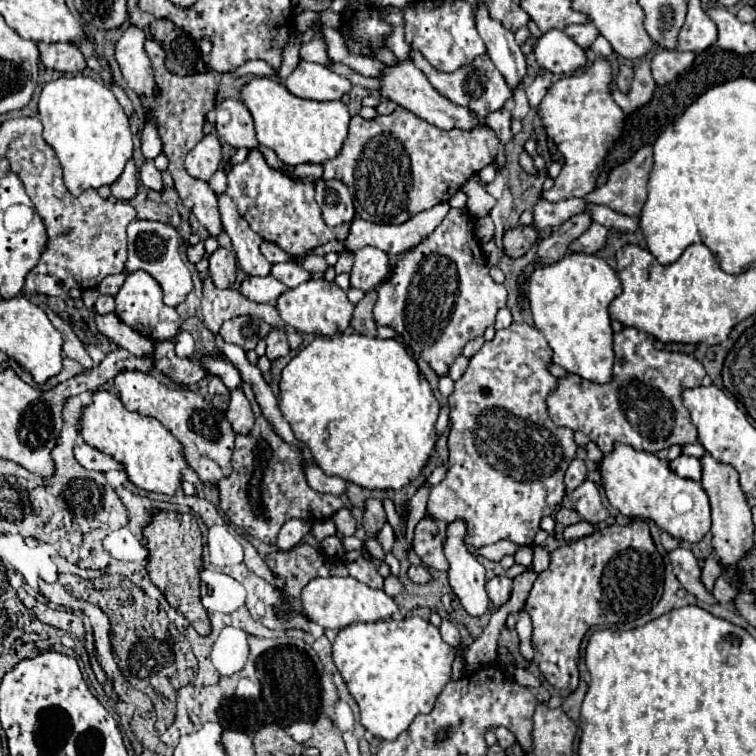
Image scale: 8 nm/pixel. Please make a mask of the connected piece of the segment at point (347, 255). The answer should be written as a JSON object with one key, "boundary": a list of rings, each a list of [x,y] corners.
{"boundary":[[[344,252],[340,258],[338,258],[338,262],[336,262],[336,274],[350,274],[350,270],[352,270],[352,264],[354,264],[354,254],[352,252]]]}

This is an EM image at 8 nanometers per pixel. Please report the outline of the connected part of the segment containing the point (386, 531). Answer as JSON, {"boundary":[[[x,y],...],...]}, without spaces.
{"boundary":[[[386,522],[384,524],[384,528],[382,528],[382,532],[378,534],[378,540],[380,540],[380,544],[382,544],[382,548],[384,548],[384,552],[390,552],[392,550],[392,546],[394,546],[394,528]]]}

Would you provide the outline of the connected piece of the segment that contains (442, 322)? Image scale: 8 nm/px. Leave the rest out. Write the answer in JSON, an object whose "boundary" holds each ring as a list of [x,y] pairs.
{"boundary":[[[451,208],[442,224],[424,242],[420,242],[420,246],[396,258],[396,264],[398,266],[392,278],[380,284],[380,288],[376,290],[378,300],[374,306],[374,320],[380,326],[390,326],[392,330],[396,330],[412,346],[412,350],[416,350],[422,360],[432,366],[438,376],[448,374],[448,368],[452,366],[456,356],[462,354],[466,342],[482,336],[484,330],[494,324],[496,312],[504,308],[508,300],[506,288],[502,284],[496,284],[488,274],[486,258],[474,236],[474,220],[463,208]]]}

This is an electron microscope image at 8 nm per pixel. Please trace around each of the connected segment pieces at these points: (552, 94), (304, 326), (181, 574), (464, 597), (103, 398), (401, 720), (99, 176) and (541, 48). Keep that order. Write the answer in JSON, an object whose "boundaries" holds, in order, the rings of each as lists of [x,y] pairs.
{"boundaries":[[[[598,58],[582,74],[572,74],[556,80],[538,106],[542,128],[558,146],[566,164],[554,180],[552,190],[544,190],[542,198],[548,202],[562,202],[568,198],[584,198],[596,190],[596,180],[604,166],[608,148],[618,140],[624,126],[624,112],[612,98],[614,70],[604,58]]],[[[324,278],[306,280],[298,288],[286,290],[278,300],[276,308],[282,320],[302,334],[316,334],[316,336],[334,336],[344,332],[350,326],[350,318],[354,306],[348,302],[346,292],[342,292],[334,282],[326,282]]],[[[156,512],[152,524],[144,528],[148,548],[148,574],[150,580],[166,596],[168,604],[176,608],[194,626],[200,636],[210,634],[208,612],[200,602],[200,570],[202,570],[202,532],[190,514]]],[[[460,520],[448,526],[448,540],[444,544],[444,554],[450,564],[448,570],[450,586],[470,616],[482,616],[490,606],[484,588],[486,584],[484,566],[466,548],[464,534],[466,534],[466,526]]],[[[108,390],[94,392],[92,406],[84,408],[80,418],[80,434],[86,444],[120,462],[136,488],[168,496],[182,488],[182,470],[188,466],[182,444],[156,418],[128,412],[116,394]]],[[[414,616],[414,618],[404,618],[404,620],[382,620],[382,622],[378,622],[378,624],[350,624],[350,626],[346,626],[346,628],[342,628],[340,632],[338,632],[338,636],[336,636],[336,640],[334,640],[334,664],[336,664],[336,668],[338,668],[338,672],[342,674],[342,678],[344,678],[344,682],[346,682],[346,686],[348,686],[348,690],[350,690],[350,694],[352,694],[352,698],[358,702],[358,706],[360,706],[360,722],[362,722],[362,726],[368,730],[368,732],[372,732],[378,740],[396,740],[404,730],[408,730],[408,726],[412,724],[412,720],[418,716],[418,714],[428,714],[428,712],[432,712],[432,708],[434,708],[434,702],[436,702],[436,698],[438,698],[438,694],[442,692],[442,688],[448,684],[448,680],[450,680],[450,674],[452,674],[452,660],[454,660],[454,648],[450,648],[442,638],[440,638],[440,632],[438,632],[438,628],[436,626],[432,626],[428,620],[422,620],[422,618],[418,618],[418,616]]],[[[82,74],[52,80],[42,88],[38,100],[38,112],[40,122],[44,126],[44,140],[56,152],[64,170],[64,182],[74,196],[82,194],[88,188],[98,190],[100,186],[110,186],[112,182],[116,182],[116,178],[124,170],[124,164],[132,158],[132,132],[128,126],[128,116],[124,114],[116,96],[104,82],[96,82],[90,76]]],[[[562,30],[544,32],[534,44],[534,56],[538,66],[554,72],[554,76],[572,74],[586,64],[586,52]]]]}

